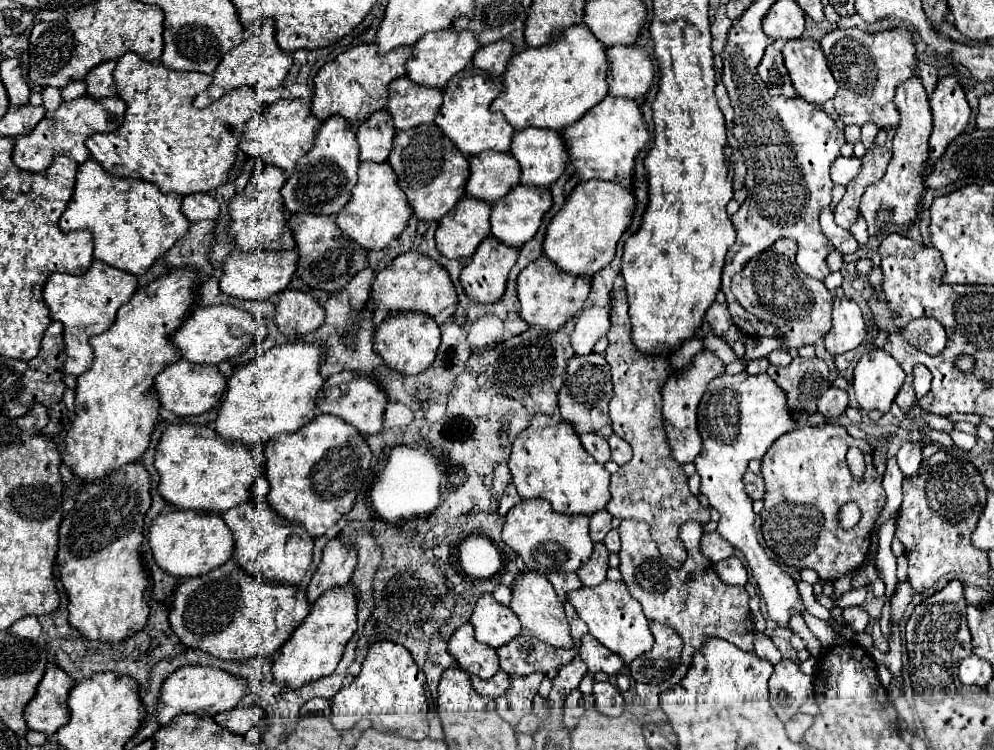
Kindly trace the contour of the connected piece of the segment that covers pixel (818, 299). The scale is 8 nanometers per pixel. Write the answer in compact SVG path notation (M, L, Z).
M782 237L770 249L752 257L746 267L732 279L732 293L738 303L762 321L768 321L780 329L780 337L786 341L784 349L814 345L824 337L832 325L834 297L826 285L796 269L796 241Z

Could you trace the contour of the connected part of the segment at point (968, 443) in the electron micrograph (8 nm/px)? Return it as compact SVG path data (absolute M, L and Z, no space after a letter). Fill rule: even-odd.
M952 431L952 439L954 439L954 443L956 443L958 447L968 449L968 451L976 445L976 437L972 437L972 435L968 435L968 433L962 433L962 431Z

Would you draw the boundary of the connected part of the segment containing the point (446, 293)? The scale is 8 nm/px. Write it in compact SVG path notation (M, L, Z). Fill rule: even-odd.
M408 251L398 255L386 269L378 273L378 277L372 283L372 299L376 307L382 307L386 313L392 311L424 311L426 315L434 317L442 309L458 303L456 287L452 285L452 279L448 271L428 255Z

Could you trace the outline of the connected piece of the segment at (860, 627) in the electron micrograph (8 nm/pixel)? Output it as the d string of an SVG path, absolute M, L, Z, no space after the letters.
M848 607L848 609L844 609L842 617L844 617L846 625L848 625L854 633L864 633L864 629L866 629L866 625L868 625L868 619L870 619L868 613L866 613L862 607Z

